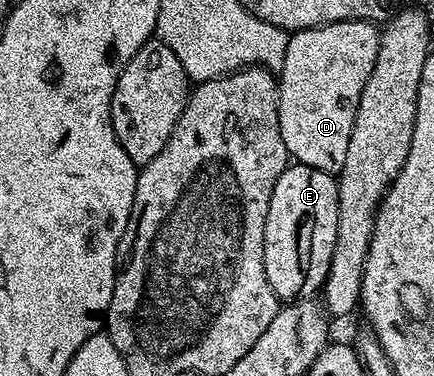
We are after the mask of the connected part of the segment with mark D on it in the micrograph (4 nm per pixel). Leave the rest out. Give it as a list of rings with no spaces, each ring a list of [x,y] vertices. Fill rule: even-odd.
[[[365,19],[333,22],[290,34],[279,72],[277,112],[280,136],[296,162],[328,175],[340,174],[359,97],[374,68],[379,43],[380,30]]]

